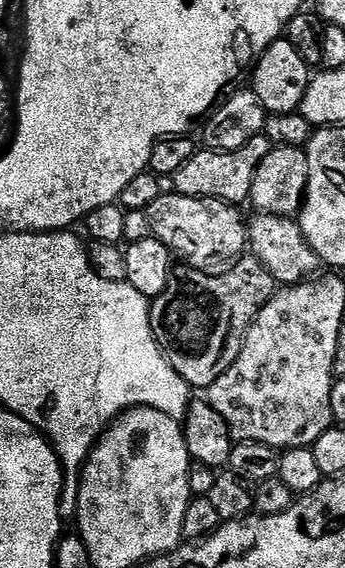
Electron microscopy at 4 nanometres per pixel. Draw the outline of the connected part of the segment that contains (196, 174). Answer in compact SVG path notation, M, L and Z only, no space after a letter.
M263 134L253 137L253 141L241 145L241 149L236 151L208 151L206 149L196 150L193 157L189 157L189 161L185 161L185 165L181 165L181 169L177 169L177 173L173 177L174 194L184 195L185 197L197 197L198 199L220 199L222 203L232 205L243 205L250 200L251 190L253 189L253 177L257 177L257 168L260 167L261 161L265 161L265 157L269 157L273 144L269 141L269 137Z

